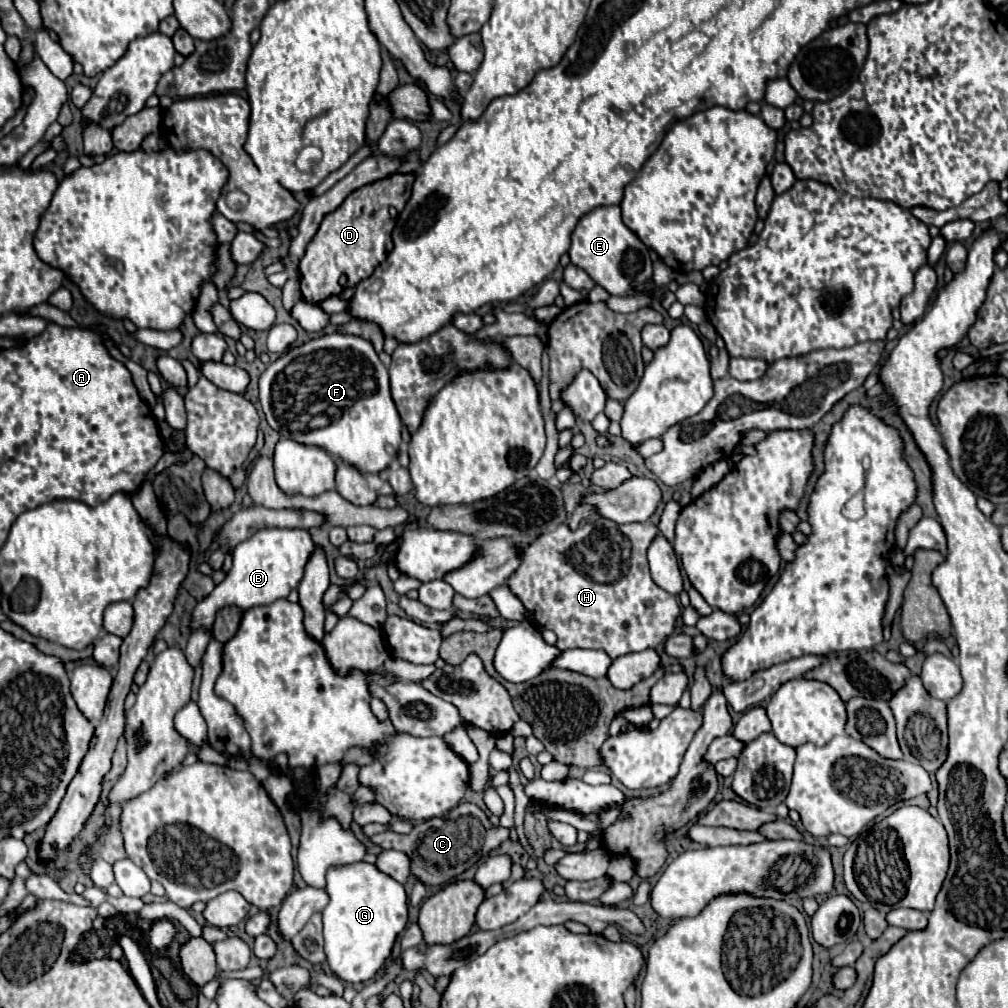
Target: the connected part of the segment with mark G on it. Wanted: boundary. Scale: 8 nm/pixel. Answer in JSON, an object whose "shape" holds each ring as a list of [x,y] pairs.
{"shape":[[[357,861],[331,867],[325,891],[329,893],[329,903],[323,909],[323,935],[331,971],[347,983],[373,979],[391,955],[393,943],[407,923],[407,895],[403,885],[379,871],[377,865]]]}

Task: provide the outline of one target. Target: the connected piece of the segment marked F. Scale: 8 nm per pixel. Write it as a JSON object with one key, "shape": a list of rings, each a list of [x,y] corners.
{"shape":[[[335,331],[311,339],[301,347],[289,349],[275,363],[271,363],[259,377],[259,401],[267,417],[267,423],[281,437],[321,447],[333,457],[339,457],[349,465],[357,467],[359,471],[379,473],[397,455],[403,423],[389,393],[389,373],[377,357],[371,341],[359,335]]]}

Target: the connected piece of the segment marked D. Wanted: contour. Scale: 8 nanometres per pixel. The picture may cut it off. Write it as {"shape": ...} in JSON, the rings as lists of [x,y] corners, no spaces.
{"shape":[[[391,175],[375,181],[353,191],[333,213],[323,219],[299,261],[299,291],[303,301],[319,305],[331,295],[341,295],[343,289],[355,287],[359,281],[367,279],[381,261],[385,261],[393,249],[391,231],[395,219],[391,213],[399,213],[405,207],[411,185],[413,175]]]}

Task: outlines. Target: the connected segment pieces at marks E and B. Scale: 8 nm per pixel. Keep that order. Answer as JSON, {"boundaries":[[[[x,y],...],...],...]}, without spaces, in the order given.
{"boundaries":[[[[619,205],[597,207],[579,219],[571,235],[569,257],[573,265],[585,269],[593,281],[597,281],[597,285],[607,289],[611,295],[633,295],[629,283],[645,281],[653,275],[649,249],[621,221]]],[[[263,529],[237,545],[233,551],[233,567],[225,581],[213,589],[193,611],[193,629],[211,627],[215,613],[225,605],[237,605],[243,611],[255,605],[269,605],[275,599],[287,597],[303,579],[305,565],[315,551],[315,543],[307,529]]]]}

